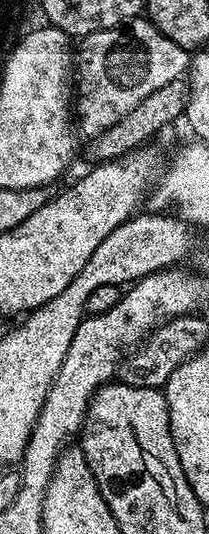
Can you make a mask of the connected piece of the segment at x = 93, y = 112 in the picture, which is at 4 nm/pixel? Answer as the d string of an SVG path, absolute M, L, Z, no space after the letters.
M131 19L122 27L110 27L82 36L77 43L77 54L73 59L73 75L77 80L77 127L84 136L102 134L111 125L116 125L126 114L133 112L149 93L169 85L174 79L184 78L189 66L189 52L181 45L169 41L150 19Z

